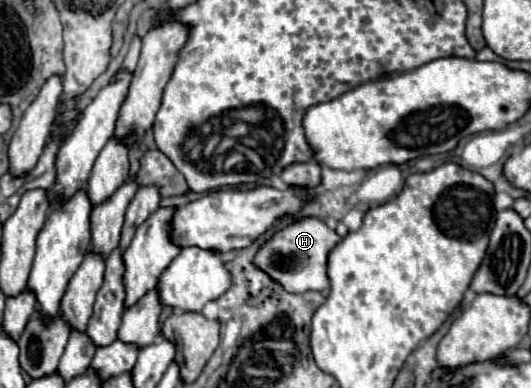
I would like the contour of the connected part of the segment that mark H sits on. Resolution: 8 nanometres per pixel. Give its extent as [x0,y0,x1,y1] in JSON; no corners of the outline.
[254,218,340,294]

